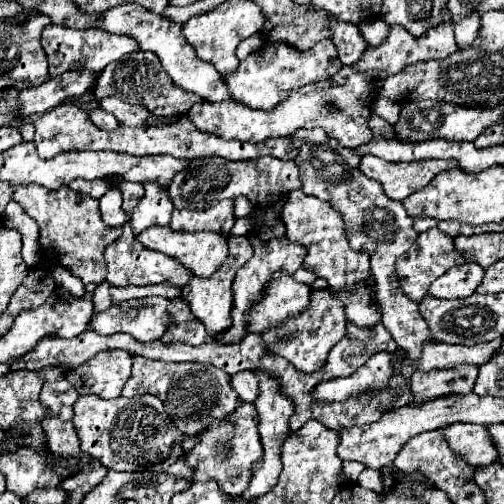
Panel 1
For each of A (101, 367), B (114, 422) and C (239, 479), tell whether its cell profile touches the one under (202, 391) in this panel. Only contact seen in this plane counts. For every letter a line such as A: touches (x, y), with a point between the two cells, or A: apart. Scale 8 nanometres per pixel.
A: touches (129, 375)
B: touches (163, 405)
C: touches (209, 424)

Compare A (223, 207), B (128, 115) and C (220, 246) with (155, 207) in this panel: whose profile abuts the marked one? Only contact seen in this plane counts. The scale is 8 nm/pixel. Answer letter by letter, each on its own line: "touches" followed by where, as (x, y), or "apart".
A: touches (170, 216)
B: apart
C: touches (152, 226)

